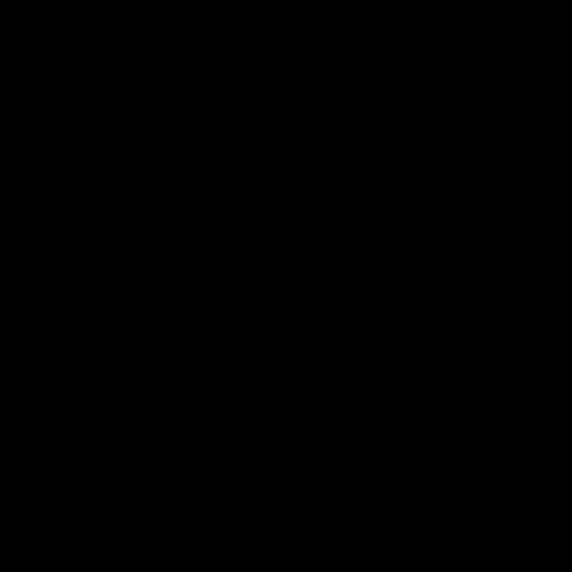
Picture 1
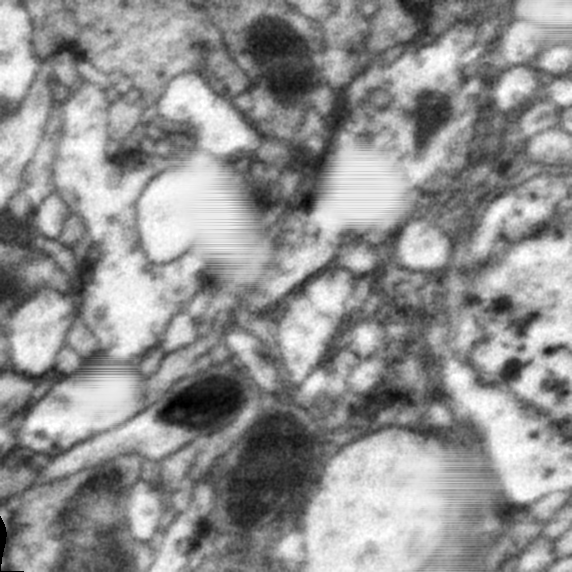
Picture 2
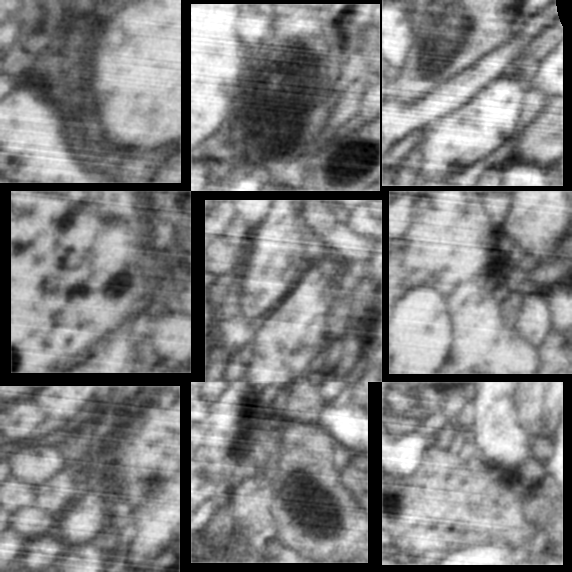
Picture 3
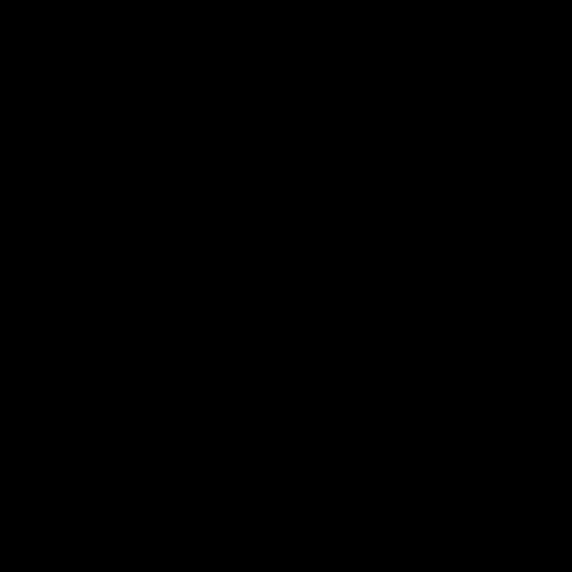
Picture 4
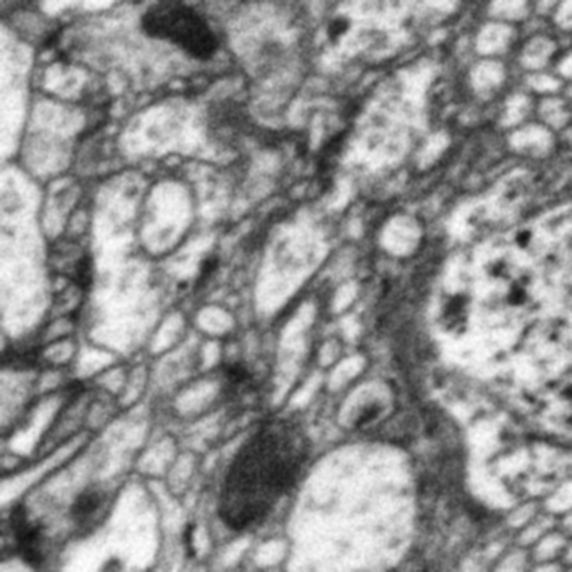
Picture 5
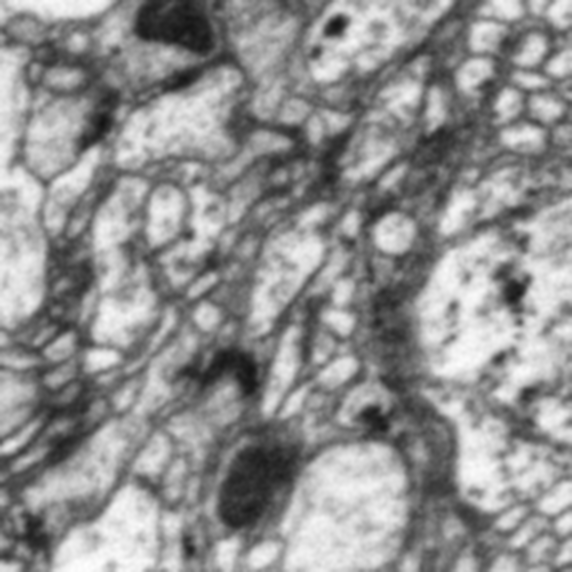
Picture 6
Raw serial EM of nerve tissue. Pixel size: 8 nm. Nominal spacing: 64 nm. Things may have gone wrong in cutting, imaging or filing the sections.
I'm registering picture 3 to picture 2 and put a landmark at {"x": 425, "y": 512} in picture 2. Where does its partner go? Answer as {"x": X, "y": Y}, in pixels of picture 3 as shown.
{"x": 109, "y": 72}

